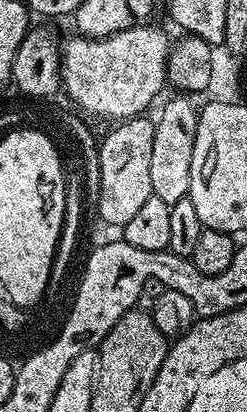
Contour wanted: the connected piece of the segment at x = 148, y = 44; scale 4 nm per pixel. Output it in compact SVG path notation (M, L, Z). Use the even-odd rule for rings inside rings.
M133 23L126 31L120 31L109 37L85 37L72 35L62 45L62 89L68 92L75 108L81 114L93 113L96 117L109 117L109 122L119 123L130 117L139 117L144 109L163 89L166 89L168 72L168 50L170 37L160 29L155 29L152 23Z

